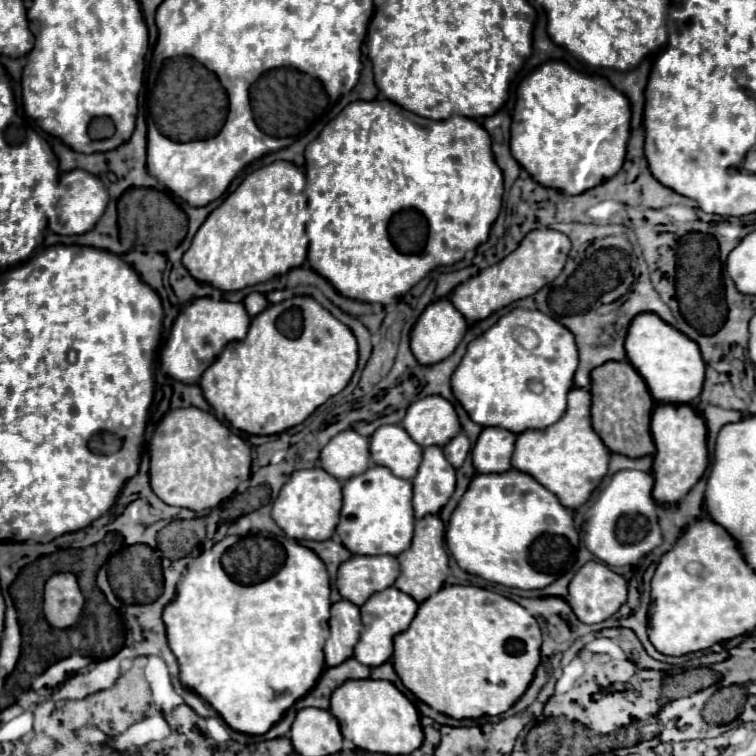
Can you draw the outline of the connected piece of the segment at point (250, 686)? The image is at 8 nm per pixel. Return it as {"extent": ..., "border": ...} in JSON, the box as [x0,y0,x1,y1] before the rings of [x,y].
{"extent":[163,535,331,735],"border":[[[227,535],[211,549],[203,549],[203,553],[187,565],[187,571],[177,585],[175,599],[163,609],[167,641],[177,657],[181,683],[205,699],[231,729],[247,735],[267,733],[299,697],[313,689],[325,669],[323,645],[327,639],[331,608],[329,573],[325,563],[309,547],[291,539],[281,541],[263,535],[247,535],[241,539]]]}

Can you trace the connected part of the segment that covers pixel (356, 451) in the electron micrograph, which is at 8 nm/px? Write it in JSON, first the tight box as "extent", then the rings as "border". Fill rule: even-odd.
{"extent":[321,429,369,481],"border":[[[353,429],[335,435],[321,451],[321,467],[339,481],[347,481],[369,467],[369,439]]]}

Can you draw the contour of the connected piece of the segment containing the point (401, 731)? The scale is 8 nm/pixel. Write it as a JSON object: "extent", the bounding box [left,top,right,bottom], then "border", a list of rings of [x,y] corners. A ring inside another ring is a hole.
{"extent":[329,679,423,755],"border":[[[377,679],[345,681],[331,695],[329,711],[339,721],[343,737],[353,741],[359,749],[387,755],[407,755],[419,749],[419,745],[423,743],[423,731],[417,709],[391,681]]]}

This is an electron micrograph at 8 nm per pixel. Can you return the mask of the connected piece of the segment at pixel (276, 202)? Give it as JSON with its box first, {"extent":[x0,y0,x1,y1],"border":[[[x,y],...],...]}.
{"extent":[183,161,307,291],"border":[[[275,161],[271,165],[265,165],[253,173],[249,173],[237,191],[233,191],[211,215],[205,219],[205,223],[195,233],[191,247],[183,255],[183,265],[187,271],[203,283],[213,285],[221,291],[237,291],[247,285],[255,285],[261,281],[267,281],[275,275],[283,275],[289,269],[295,269],[303,263],[307,257],[307,233],[305,225],[299,223],[299,199],[305,189],[305,175],[289,161]]]}

